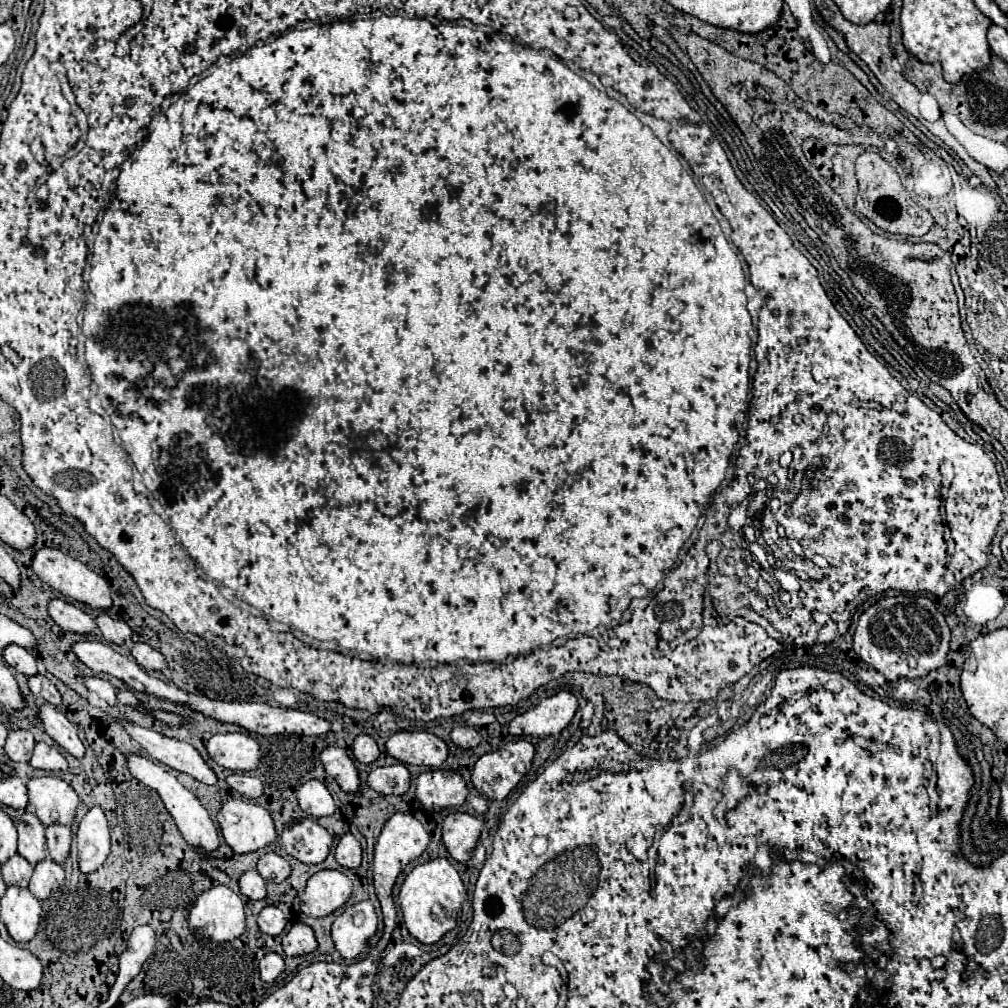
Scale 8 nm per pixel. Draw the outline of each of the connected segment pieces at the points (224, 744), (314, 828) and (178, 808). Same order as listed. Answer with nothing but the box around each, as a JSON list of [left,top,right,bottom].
[[205,733,259,771],[281,817,333,865],[127,755,219,855]]

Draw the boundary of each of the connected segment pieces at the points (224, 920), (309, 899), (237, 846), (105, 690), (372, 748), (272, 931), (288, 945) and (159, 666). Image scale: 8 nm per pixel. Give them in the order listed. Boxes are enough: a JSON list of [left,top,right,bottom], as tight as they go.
[[189,885,245,941],[301,871,351,917],[217,799,277,853],[83,675,117,705],[353,735,379,763],[257,905,287,935],[281,923,317,957],[131,643,167,671]]

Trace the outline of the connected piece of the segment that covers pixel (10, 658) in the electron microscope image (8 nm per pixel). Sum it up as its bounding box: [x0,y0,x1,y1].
[3,645,37,677]

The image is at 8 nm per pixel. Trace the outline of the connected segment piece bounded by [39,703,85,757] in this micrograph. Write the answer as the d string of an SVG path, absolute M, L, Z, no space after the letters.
M49 703L41 705L39 707L39 717L41 717L41 725L43 725L45 733L57 745L61 745L73 757L83 757L85 755L85 745L77 735L77 727L57 707L53 707Z

